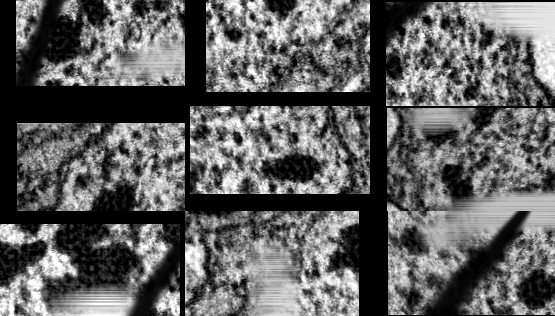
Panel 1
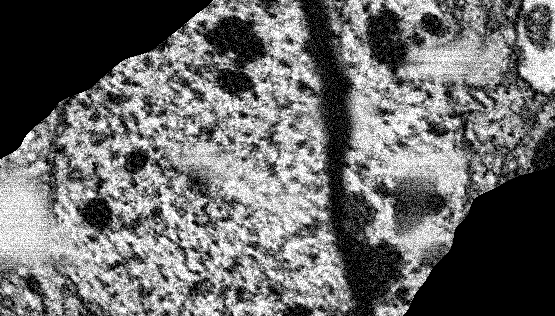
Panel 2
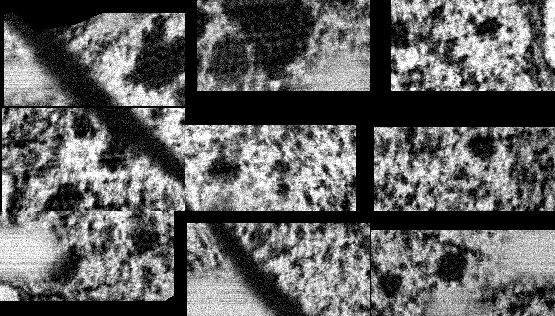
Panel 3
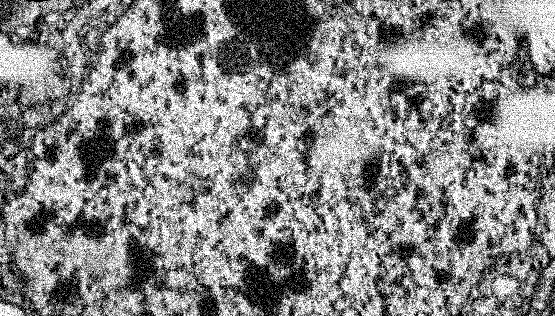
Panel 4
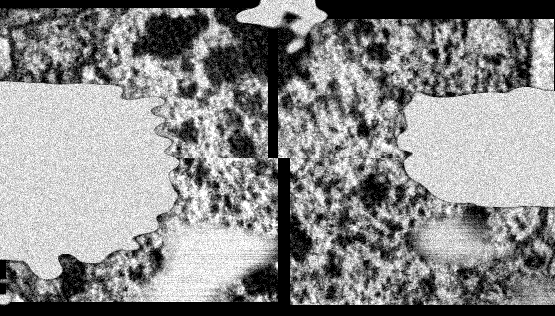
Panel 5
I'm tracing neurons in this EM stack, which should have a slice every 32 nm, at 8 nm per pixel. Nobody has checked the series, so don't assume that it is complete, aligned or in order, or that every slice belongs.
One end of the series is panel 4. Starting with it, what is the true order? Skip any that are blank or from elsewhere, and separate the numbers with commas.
4, 3, 2, 5, 1

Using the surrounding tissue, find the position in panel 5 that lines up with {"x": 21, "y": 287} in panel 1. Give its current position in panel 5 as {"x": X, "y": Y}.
{"x": 185, "y": 59}

